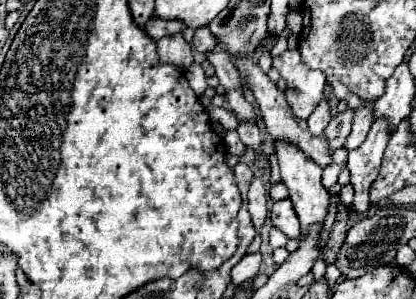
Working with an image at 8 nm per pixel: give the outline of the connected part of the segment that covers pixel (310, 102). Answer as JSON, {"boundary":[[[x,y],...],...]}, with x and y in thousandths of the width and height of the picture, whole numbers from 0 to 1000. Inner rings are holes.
{"boundary":[[[690,167],[656,194],[656,227],[690,268],[690,341],[714,395],[738,401],[752,361],[772,341],[781,301],[781,247],[772,234],[743,234],[724,207],[719,167]]]}

